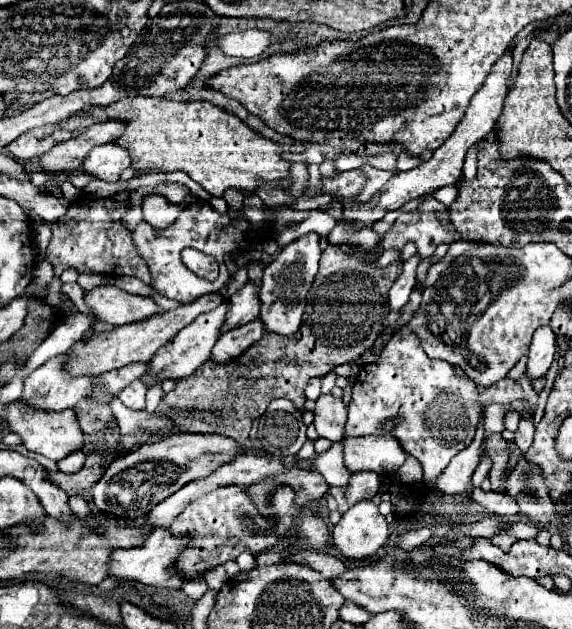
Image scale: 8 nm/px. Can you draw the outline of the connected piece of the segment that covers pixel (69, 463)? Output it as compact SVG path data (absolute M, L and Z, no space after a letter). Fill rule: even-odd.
M76 450L58 462L58 470L66 472L66 474L78 472L84 466L84 460L86 460L86 454L82 450Z

